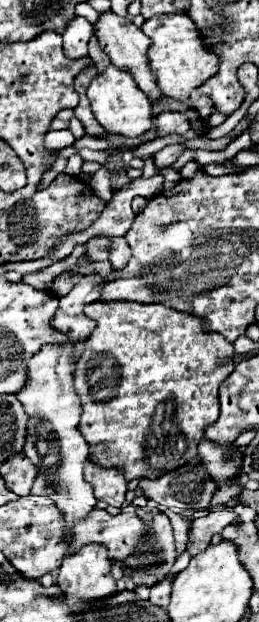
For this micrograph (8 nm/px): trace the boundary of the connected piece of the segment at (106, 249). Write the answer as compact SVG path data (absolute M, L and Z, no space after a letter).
M94 236L94 238L88 240L86 252L88 252L88 256L92 256L92 262L108 260L108 256L110 256L110 242L112 242L112 236Z

